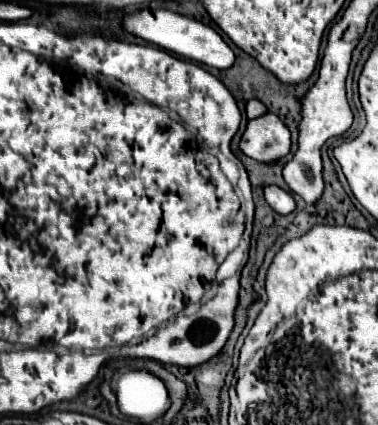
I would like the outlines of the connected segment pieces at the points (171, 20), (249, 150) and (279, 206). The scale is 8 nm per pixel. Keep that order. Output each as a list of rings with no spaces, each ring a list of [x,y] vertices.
[[[140,10],[140,12],[128,14],[124,18],[124,26],[128,32],[132,32],[152,44],[158,44],[164,50],[176,52],[178,56],[184,56],[188,60],[194,60],[194,62],[200,62],[200,64],[206,64],[212,68],[220,68],[220,70],[230,68],[234,64],[234,52],[230,50],[230,46],[222,40],[222,36],[216,30],[212,30],[210,26],[206,26],[198,20],[174,14],[170,10],[156,10],[156,12]]]
[[[268,112],[248,122],[240,138],[240,150],[258,162],[284,158],[290,152],[290,130],[276,114]]]
[[[266,186],[264,188],[264,198],[272,206],[272,210],[276,210],[278,214],[290,214],[296,208],[294,198],[278,186]]]

